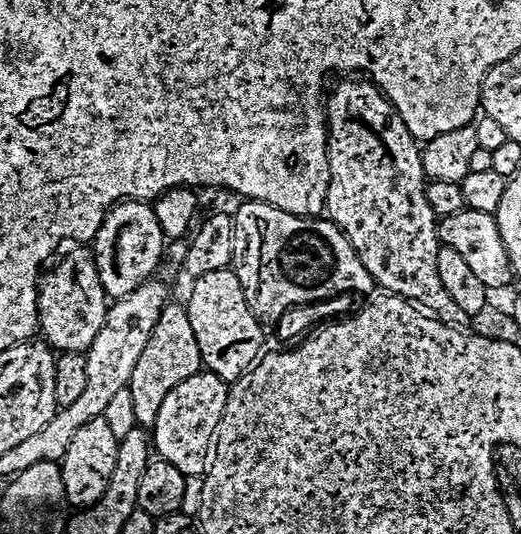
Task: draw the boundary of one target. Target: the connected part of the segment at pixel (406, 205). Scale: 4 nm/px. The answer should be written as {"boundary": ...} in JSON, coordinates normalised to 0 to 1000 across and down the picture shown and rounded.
{"boundary":[[[658,144],[653,148],[658,150],[637,170],[633,165],[631,176],[624,185],[624,206],[628,210],[628,300],[631,301],[631,354],[628,356],[628,378],[624,382],[626,408],[639,412],[656,429],[670,451],[670,459],[678,459],[685,481],[693,481],[693,496],[701,496],[701,504],[712,513],[714,524],[726,536],[729,530],[737,537],[733,541],[737,547],[768,552],[772,560],[787,560],[791,567],[818,579],[848,605],[862,605],[883,616],[894,614],[900,605],[900,592],[893,586],[893,579],[885,579],[885,571],[877,571],[877,564],[869,564],[869,556],[862,552],[862,541],[854,541],[854,534],[848,532],[846,511],[839,511],[839,474],[846,461],[846,449],[843,446],[839,404],[833,391],[827,390],[823,350],[816,341],[806,270],[797,255],[785,249],[777,227],[770,227],[762,204],[735,178],[735,169],[722,155],[714,155],[710,146]]]}

